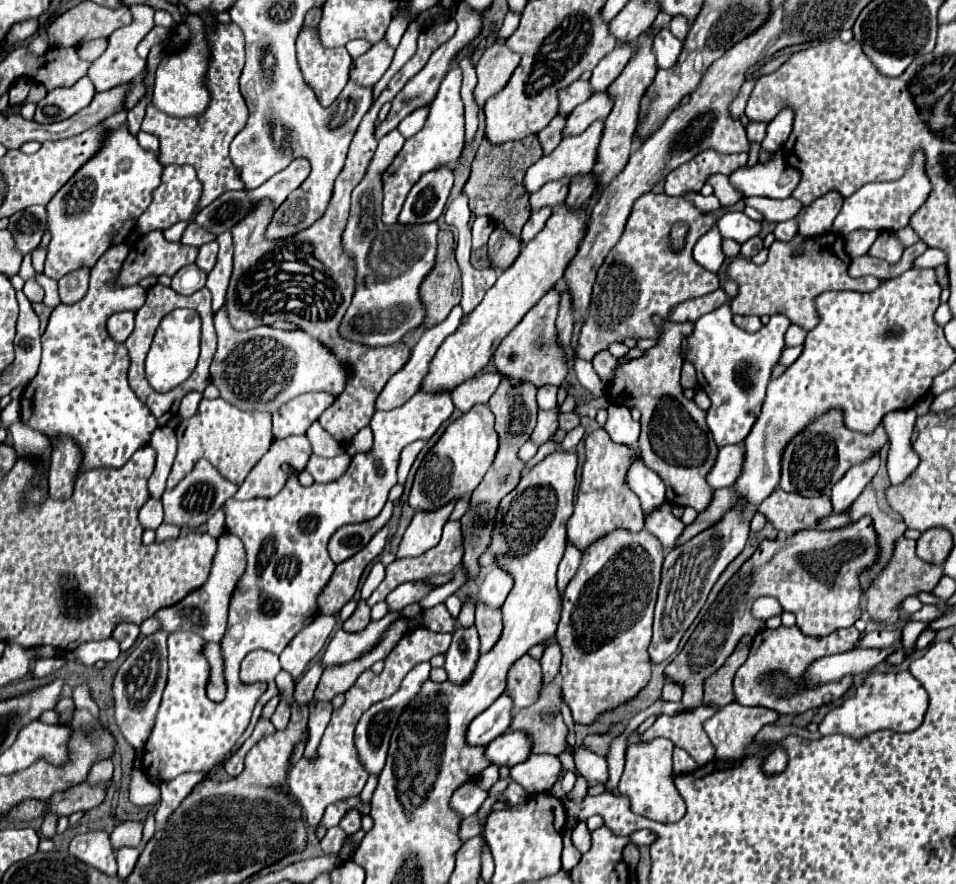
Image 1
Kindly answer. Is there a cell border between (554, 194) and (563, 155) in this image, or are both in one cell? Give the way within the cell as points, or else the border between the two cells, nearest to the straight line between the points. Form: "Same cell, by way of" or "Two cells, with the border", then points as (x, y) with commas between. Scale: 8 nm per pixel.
Two cells, with the border (530, 196), (547, 183), (564, 178), (571, 181)

